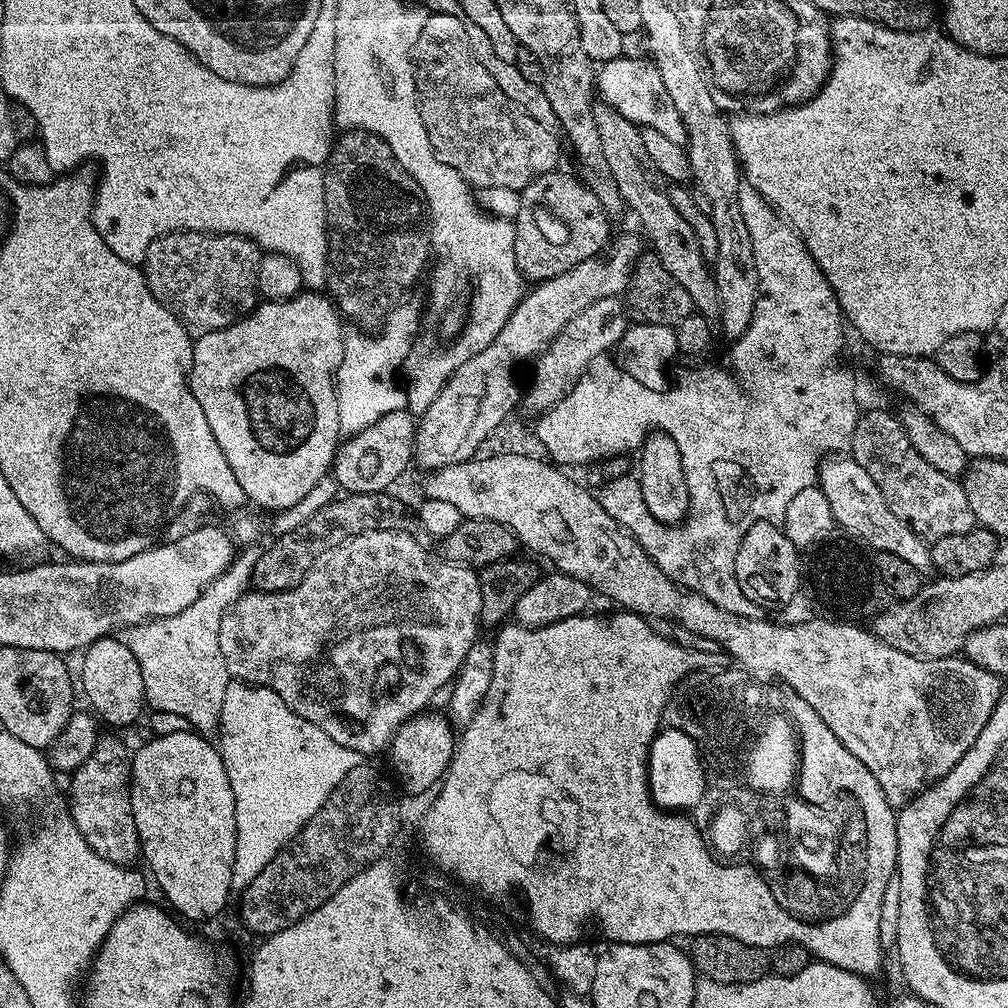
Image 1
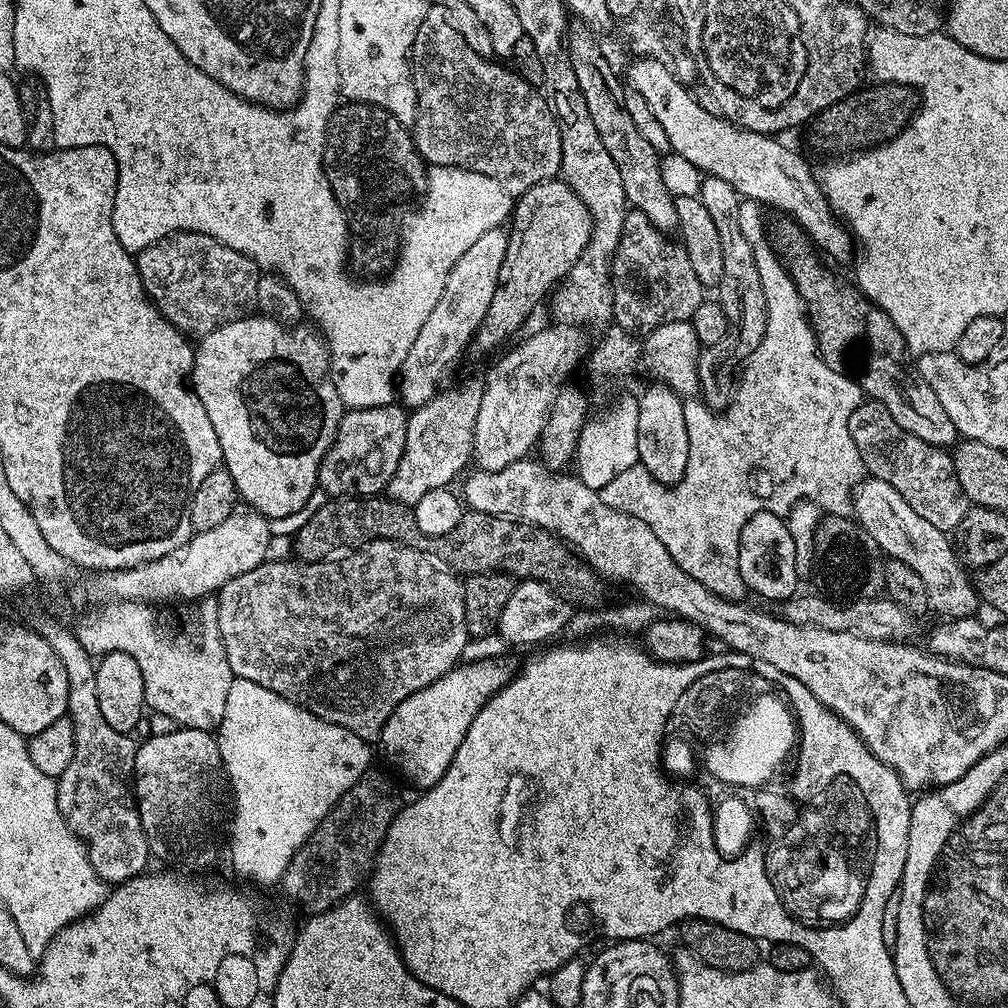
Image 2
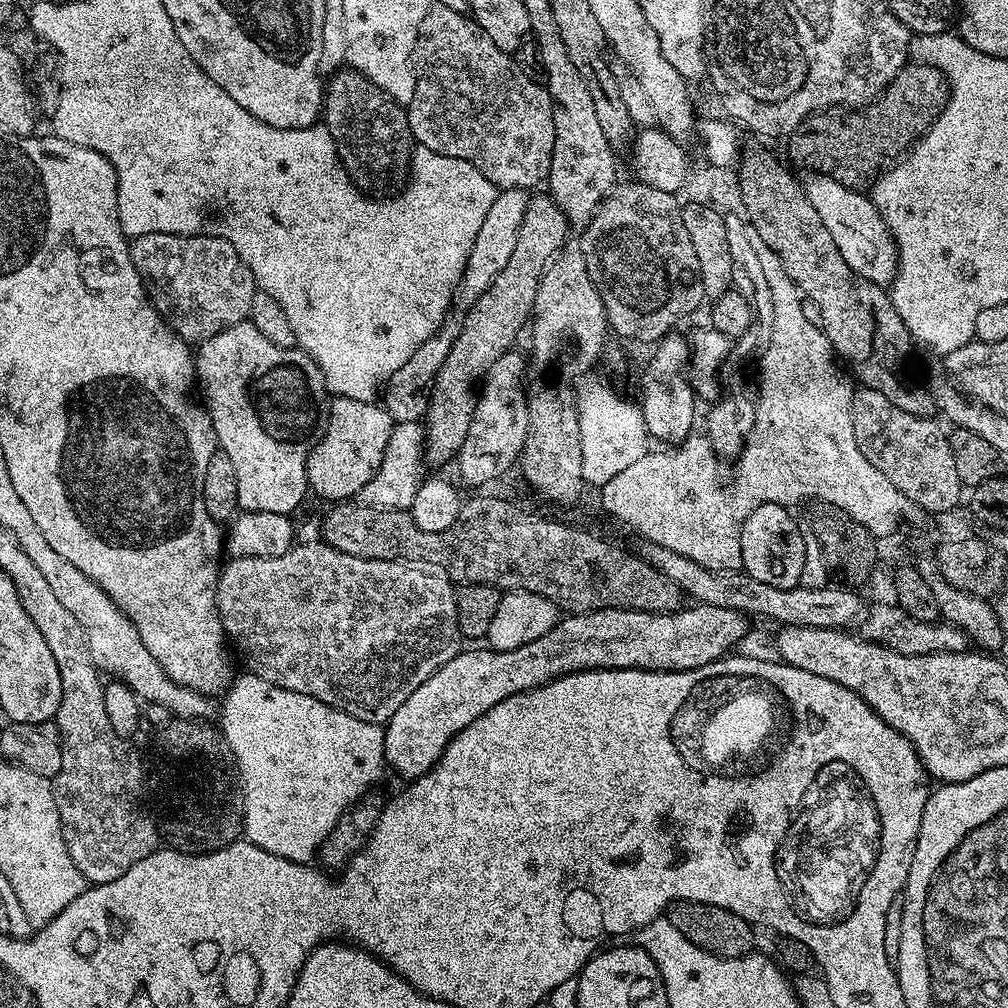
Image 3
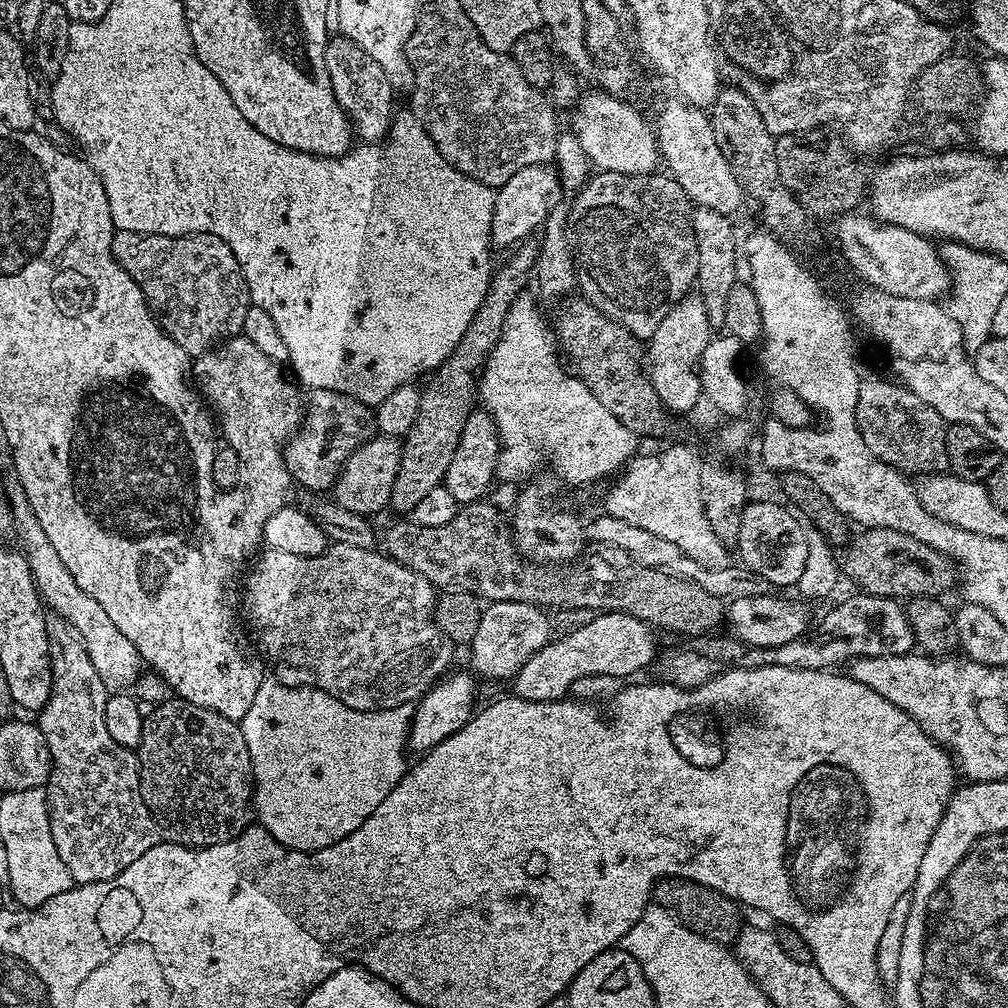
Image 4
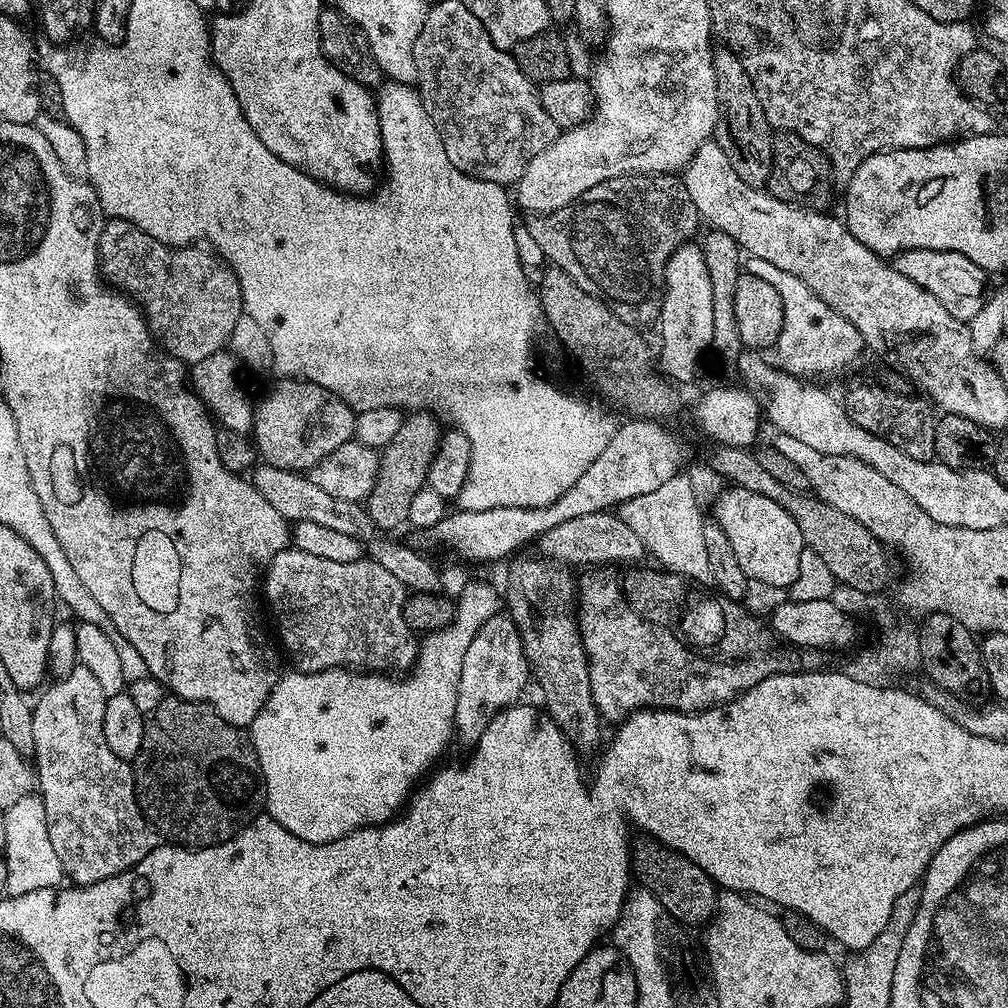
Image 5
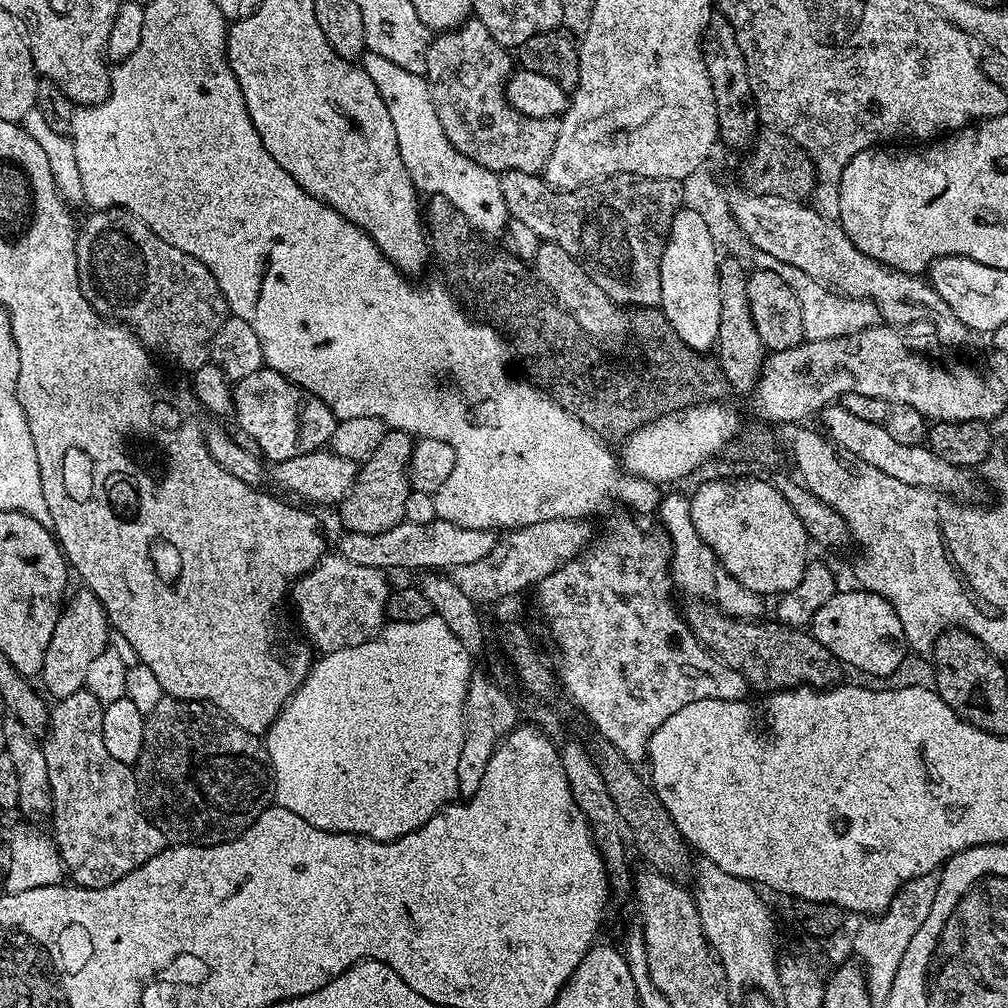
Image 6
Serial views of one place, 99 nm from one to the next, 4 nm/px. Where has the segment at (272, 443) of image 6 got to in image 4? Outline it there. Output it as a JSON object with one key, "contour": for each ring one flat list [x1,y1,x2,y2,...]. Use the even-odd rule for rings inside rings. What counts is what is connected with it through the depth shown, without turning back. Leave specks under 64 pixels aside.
{"contour":[[315,389,307,397,304,419,284,445,285,468,291,479,312,492,324,492,335,485,340,467,374,435,374,412,369,405,334,390]]}

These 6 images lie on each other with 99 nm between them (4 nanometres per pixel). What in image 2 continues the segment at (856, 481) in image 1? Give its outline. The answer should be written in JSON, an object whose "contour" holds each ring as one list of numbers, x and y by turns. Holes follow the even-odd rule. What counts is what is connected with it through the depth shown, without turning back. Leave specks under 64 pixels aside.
{"contour":[[875,478,861,480,854,489,852,512,855,521,869,532,870,537,874,538,885,557,906,562,906,566,910,566,910,570,914,570,914,574,918,574,918,578,922,578,922,582,926,585,928,607,933,613,935,611,941,612,941,617,944,618,977,615,976,607,981,607,982,601,977,593,975,583,970,579,970,576,964,573,964,570,966,571,965,565,958,559,957,549,954,547,949,533,938,530,938,526,926,522,926,518,914,514,910,502,906,502,906,498,902,498,902,494,898,494,898,490,894,490,894,486,890,486,890,482,882,482]]}

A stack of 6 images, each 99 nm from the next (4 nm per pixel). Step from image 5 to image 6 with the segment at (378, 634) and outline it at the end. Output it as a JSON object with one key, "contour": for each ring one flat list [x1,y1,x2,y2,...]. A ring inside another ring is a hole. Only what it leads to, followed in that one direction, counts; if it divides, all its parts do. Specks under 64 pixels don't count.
{"contour":[[339,554,325,555,304,576,296,577,290,588,291,603,296,603,295,619,304,627,303,635,321,653,354,646,372,639,386,623,384,611,390,585,383,571,358,566]]}

